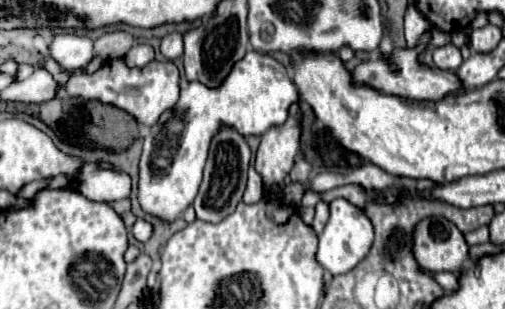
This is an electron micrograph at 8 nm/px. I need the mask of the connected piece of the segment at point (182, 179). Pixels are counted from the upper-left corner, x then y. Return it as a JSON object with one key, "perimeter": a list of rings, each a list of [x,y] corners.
{"perimeter":[[[253,50],[233,66],[221,88],[205,88],[205,84],[197,82],[183,84],[177,104],[163,112],[159,122],[151,126],[149,136],[145,136],[139,176],[141,208],[163,220],[175,220],[197,196],[209,144],[217,128],[229,124],[229,128],[237,128],[245,138],[261,136],[271,126],[287,120],[289,106],[297,98],[297,86],[287,76],[285,66],[267,52]]]}

